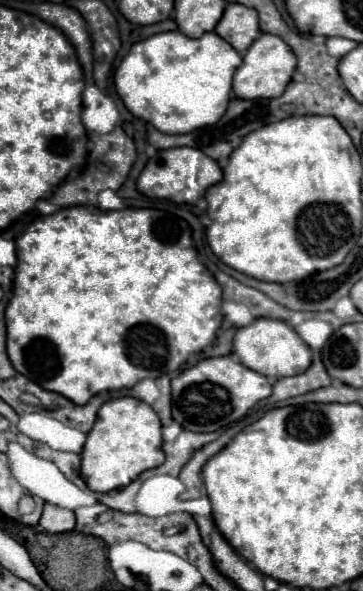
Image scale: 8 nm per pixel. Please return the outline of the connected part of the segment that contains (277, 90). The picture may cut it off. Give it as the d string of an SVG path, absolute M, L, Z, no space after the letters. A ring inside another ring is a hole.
M260 34L254 44L248 48L242 66L234 74L234 96L242 100L258 100L258 98L278 98L284 94L286 86L292 82L292 74L296 72L298 58L286 46L280 36Z

